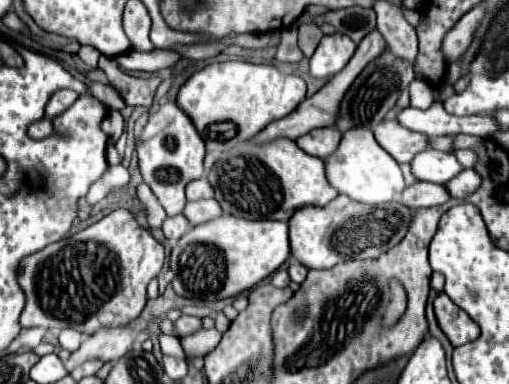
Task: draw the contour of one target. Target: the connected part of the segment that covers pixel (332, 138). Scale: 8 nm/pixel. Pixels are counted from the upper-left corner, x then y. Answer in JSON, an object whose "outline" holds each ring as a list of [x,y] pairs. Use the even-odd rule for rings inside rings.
{"outline":[[[317,128],[297,138],[297,146],[307,154],[325,160],[329,154],[335,152],[339,140],[341,140],[341,132],[337,128]]]}

